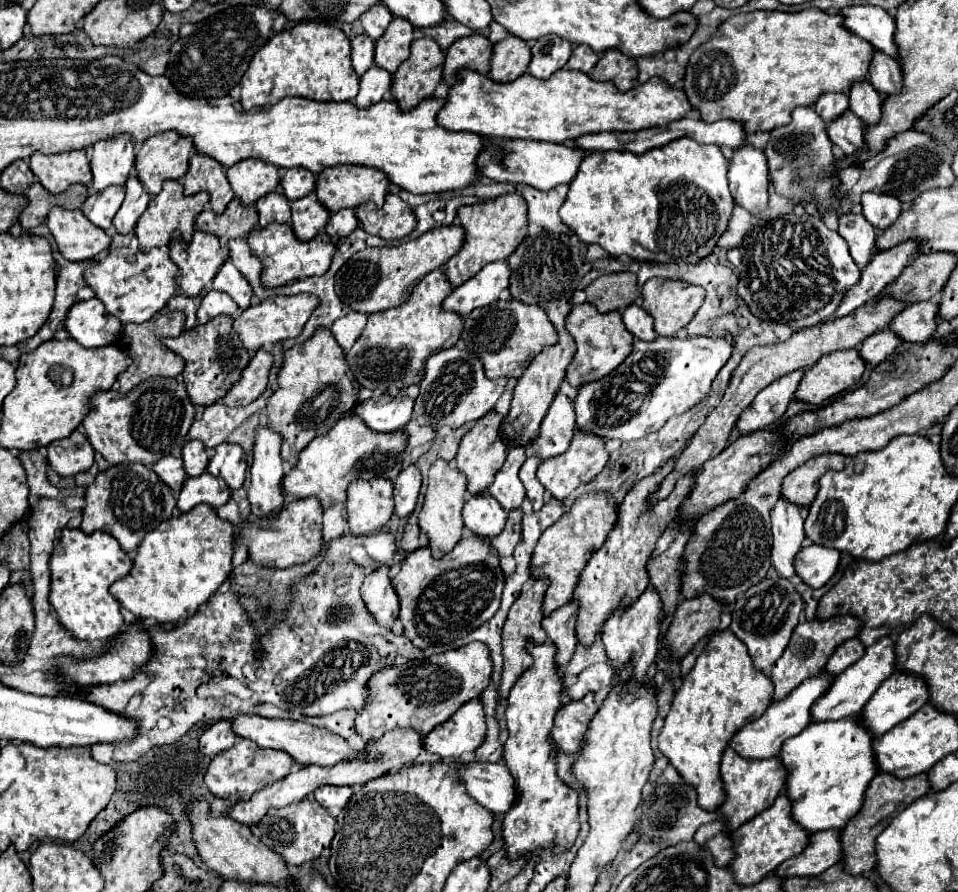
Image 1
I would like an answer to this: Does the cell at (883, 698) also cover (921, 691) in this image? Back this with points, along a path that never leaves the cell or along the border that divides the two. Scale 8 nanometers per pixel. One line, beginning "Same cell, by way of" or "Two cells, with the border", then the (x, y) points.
Same cell, by way of (902, 695)

